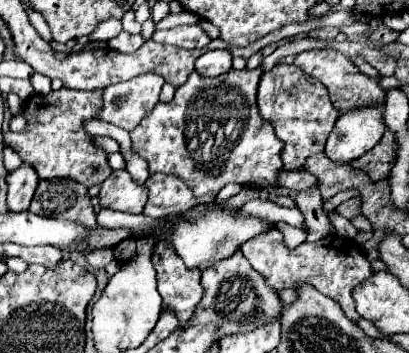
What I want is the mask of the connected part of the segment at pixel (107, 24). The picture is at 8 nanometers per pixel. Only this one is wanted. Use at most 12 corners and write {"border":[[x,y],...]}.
{"border":[[120,19],[96,27],[96,41],[110,41],[122,31]]}

